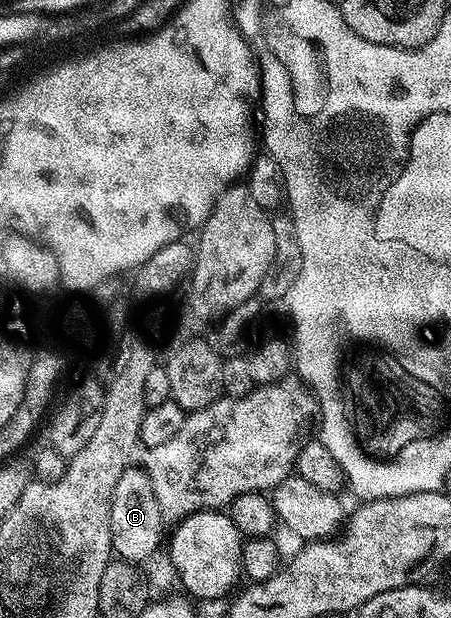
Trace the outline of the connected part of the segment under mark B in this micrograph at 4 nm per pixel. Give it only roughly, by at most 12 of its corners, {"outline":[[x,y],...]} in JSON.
{"outline":[[145,468],[112,491],[113,556],[143,563],[164,518]]}

